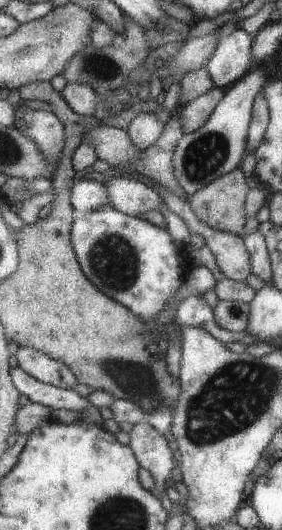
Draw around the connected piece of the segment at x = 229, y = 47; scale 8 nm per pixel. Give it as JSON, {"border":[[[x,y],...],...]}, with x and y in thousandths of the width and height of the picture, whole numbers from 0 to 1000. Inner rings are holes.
{"border":[[[851,51],[780,74],[727,125],[773,166],[801,170],[812,158],[848,153],[894,132],[904,125],[890,108],[894,81],[897,72]]]}

